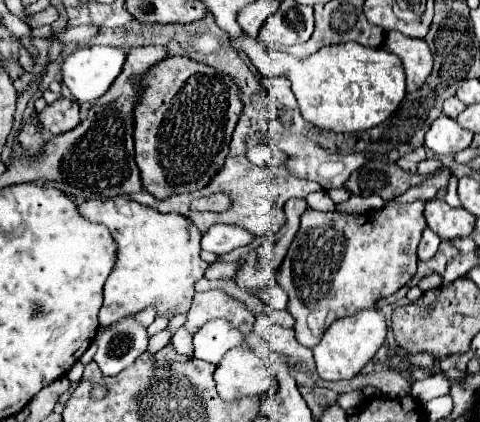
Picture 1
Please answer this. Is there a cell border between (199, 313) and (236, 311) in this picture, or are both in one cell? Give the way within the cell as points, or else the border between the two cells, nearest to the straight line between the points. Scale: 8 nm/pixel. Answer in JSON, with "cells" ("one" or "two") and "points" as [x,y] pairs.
{"cells":"one","points":[[218,303]]}

